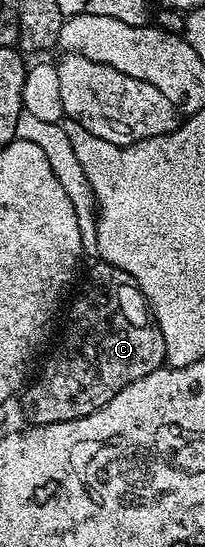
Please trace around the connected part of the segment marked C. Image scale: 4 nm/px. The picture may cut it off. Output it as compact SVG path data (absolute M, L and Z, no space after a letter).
M95 262L90 268L90 281L86 289L74 300L74 309L70 312L70 325L58 344L58 352L50 356L50 365L42 372L42 377L33 384L27 383L20 393L22 408L34 424L55 424L68 422L76 418L91 416L100 410L124 386L152 374L166 364L164 334L155 324L146 295L131 281L127 272L119 272L108 263Z

